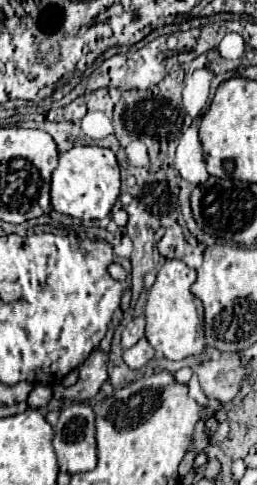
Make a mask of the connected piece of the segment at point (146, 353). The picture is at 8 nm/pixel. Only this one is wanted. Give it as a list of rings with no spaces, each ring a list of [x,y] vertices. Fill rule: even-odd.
[[[141,339],[137,345],[123,351],[123,361],[127,363],[129,369],[139,371],[141,367],[145,367],[153,359],[153,355],[155,355],[155,351],[151,349],[151,345],[145,339]]]

